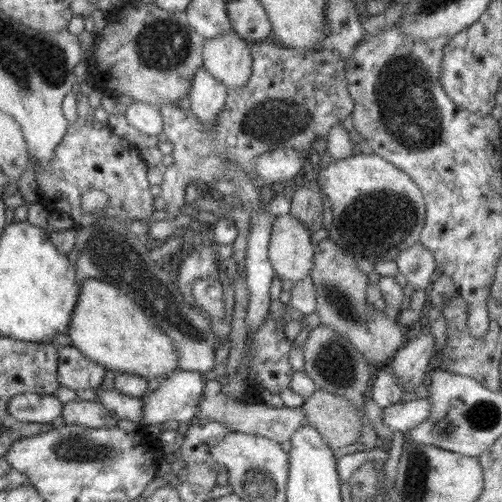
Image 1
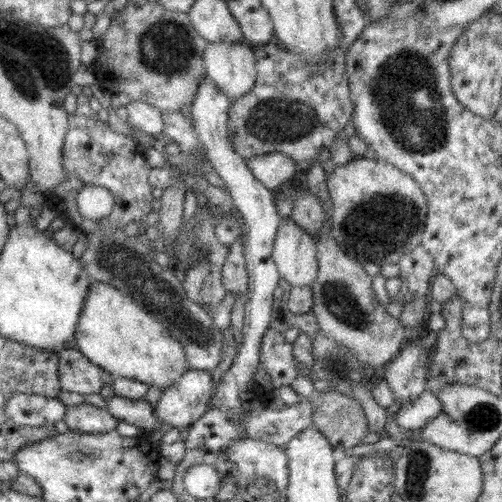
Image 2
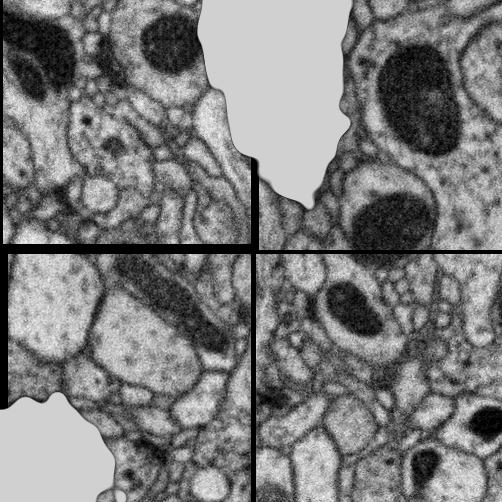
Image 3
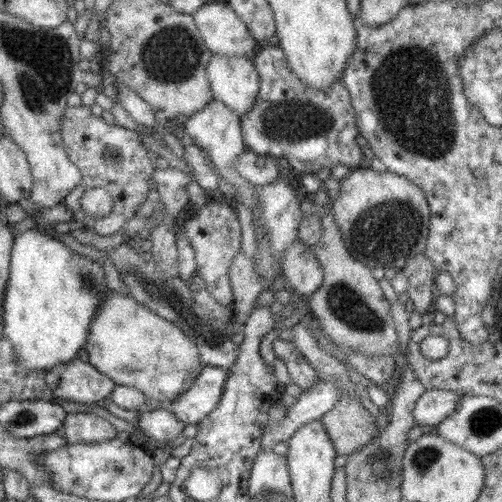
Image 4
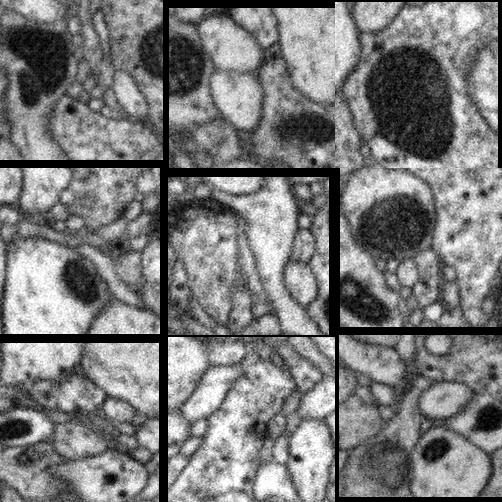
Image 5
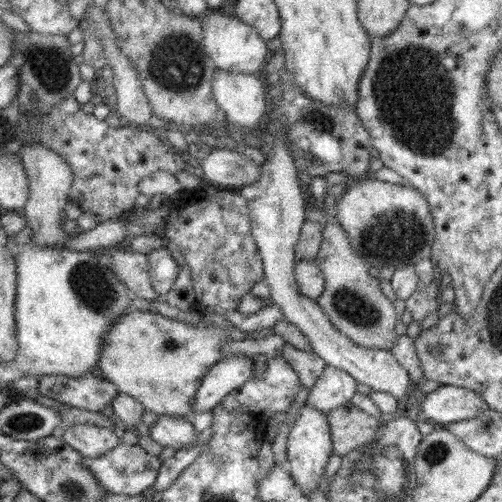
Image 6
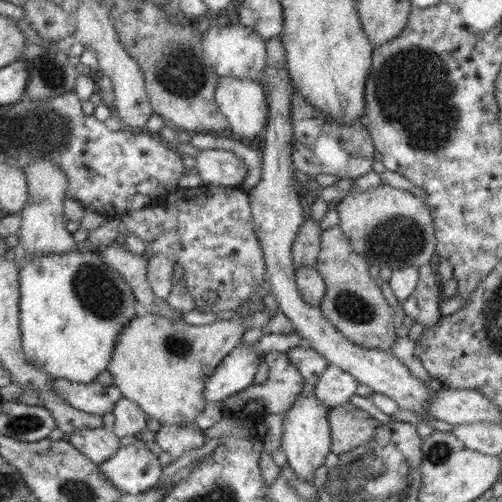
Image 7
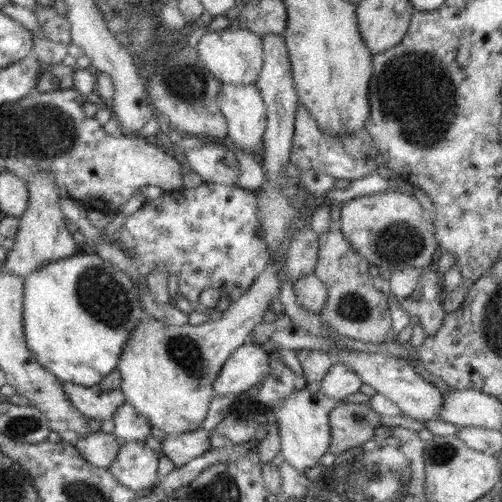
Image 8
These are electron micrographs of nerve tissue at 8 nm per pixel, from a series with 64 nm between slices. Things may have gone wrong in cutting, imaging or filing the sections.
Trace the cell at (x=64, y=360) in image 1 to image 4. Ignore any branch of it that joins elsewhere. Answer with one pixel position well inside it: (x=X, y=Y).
(x=78, y=382)

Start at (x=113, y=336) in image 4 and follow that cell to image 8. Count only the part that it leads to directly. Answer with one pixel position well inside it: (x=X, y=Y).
(x=167, y=373)

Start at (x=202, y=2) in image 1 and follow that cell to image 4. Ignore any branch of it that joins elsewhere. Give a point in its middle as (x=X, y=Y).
(x=226, y=34)

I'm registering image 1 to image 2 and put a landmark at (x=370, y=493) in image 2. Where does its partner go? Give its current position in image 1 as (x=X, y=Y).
(x=370, y=493)

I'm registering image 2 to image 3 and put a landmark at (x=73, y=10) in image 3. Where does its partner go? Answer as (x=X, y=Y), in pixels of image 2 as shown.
(x=70, y=18)

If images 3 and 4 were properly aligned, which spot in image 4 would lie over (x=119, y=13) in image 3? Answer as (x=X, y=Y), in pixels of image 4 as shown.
(x=116, y=21)

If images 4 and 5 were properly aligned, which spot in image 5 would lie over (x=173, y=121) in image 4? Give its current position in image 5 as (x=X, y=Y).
(x=174, y=129)

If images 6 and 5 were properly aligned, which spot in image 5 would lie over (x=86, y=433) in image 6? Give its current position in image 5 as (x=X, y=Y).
(x=77, y=441)

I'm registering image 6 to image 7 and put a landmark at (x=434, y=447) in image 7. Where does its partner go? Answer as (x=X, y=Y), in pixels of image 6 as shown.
(x=434, y=447)

